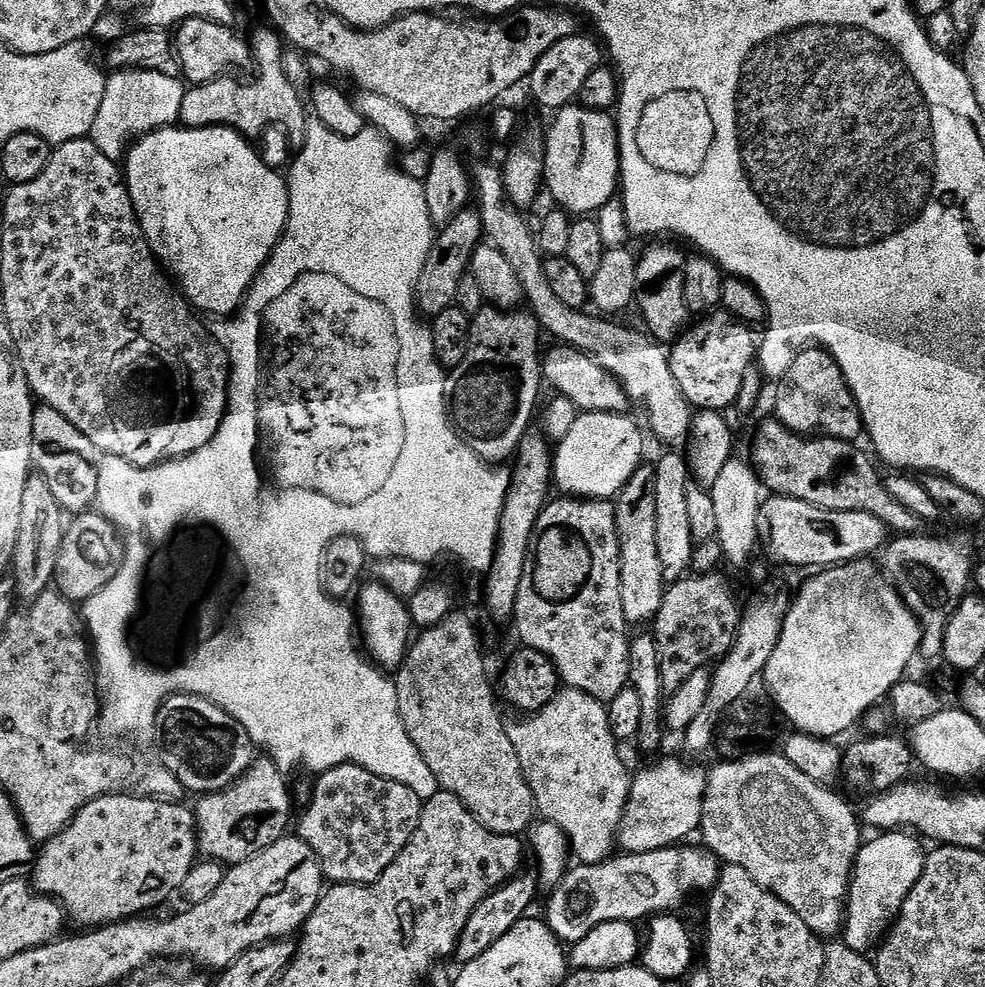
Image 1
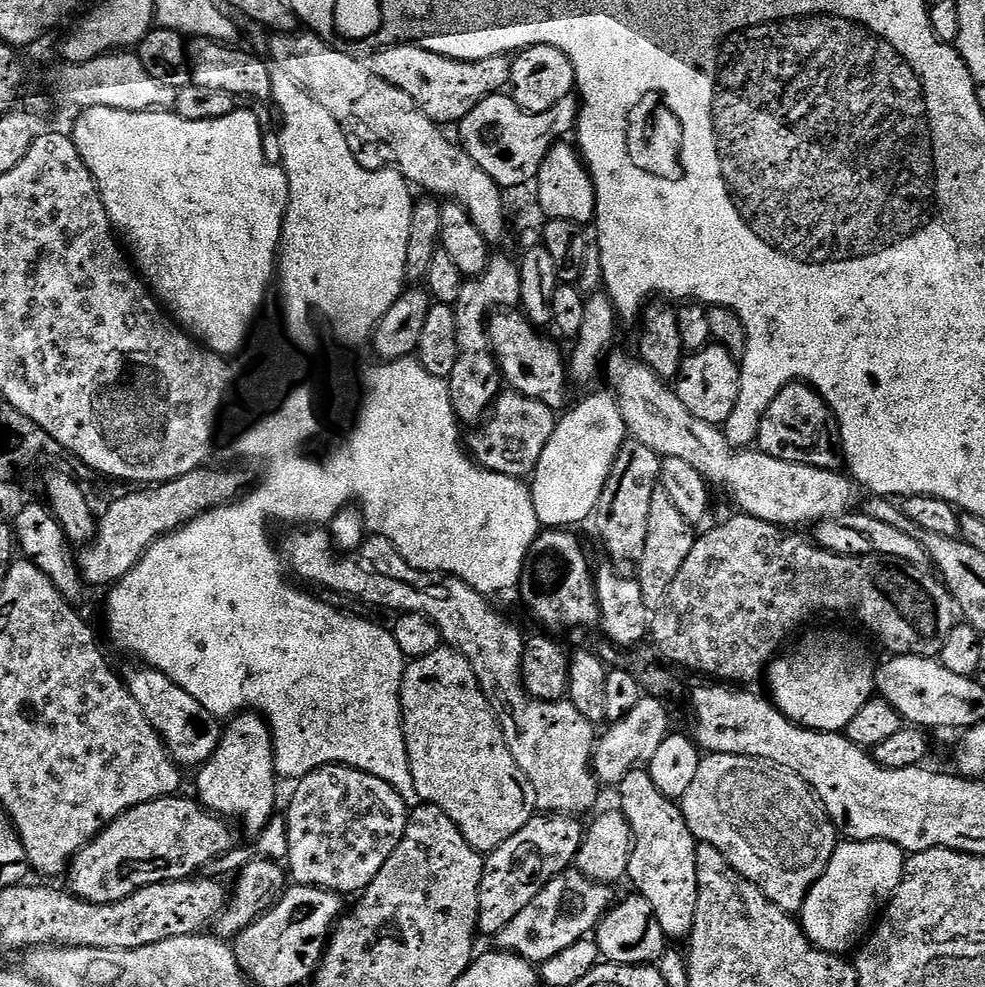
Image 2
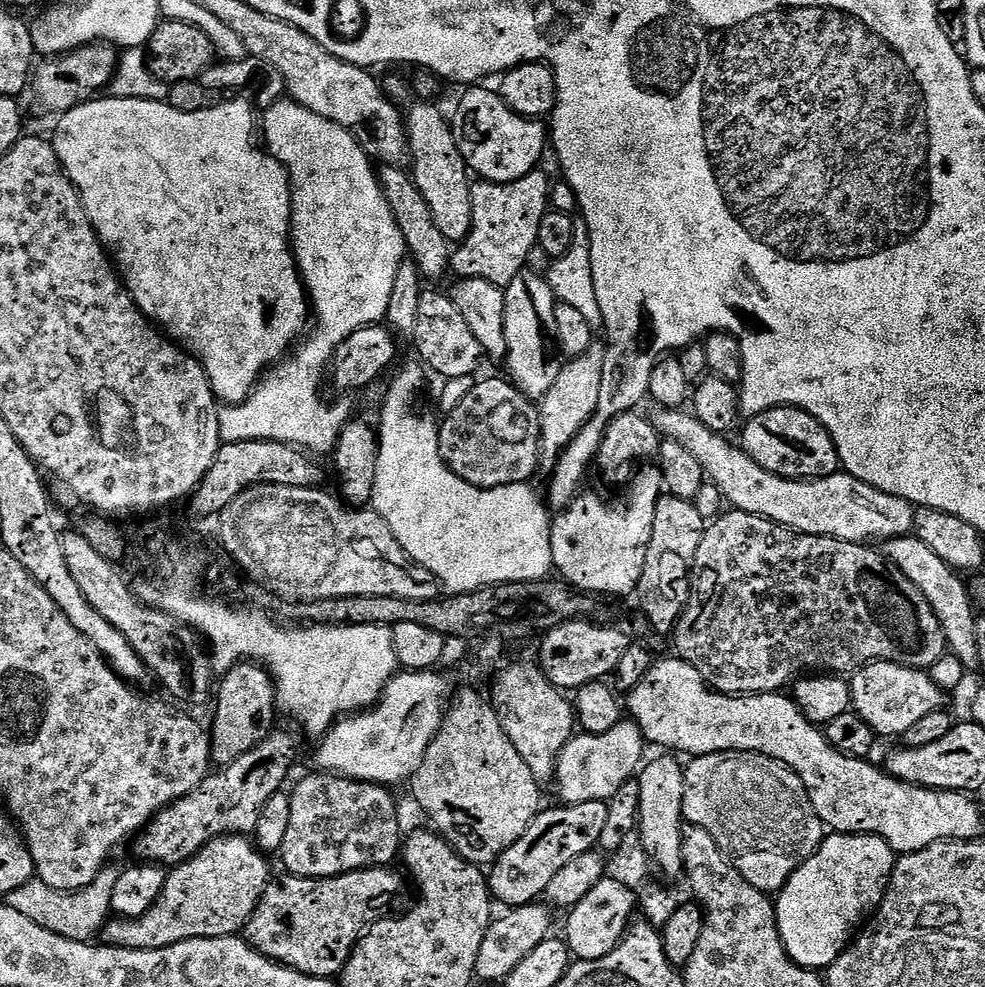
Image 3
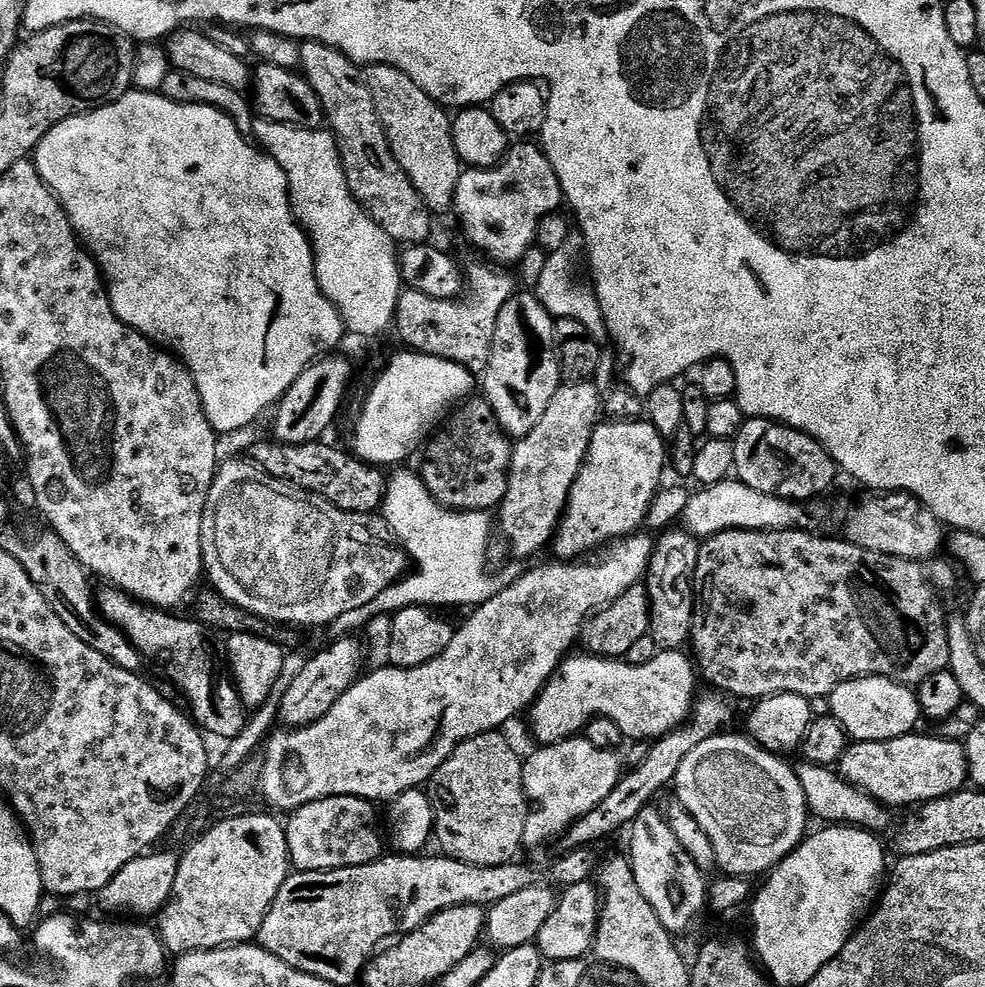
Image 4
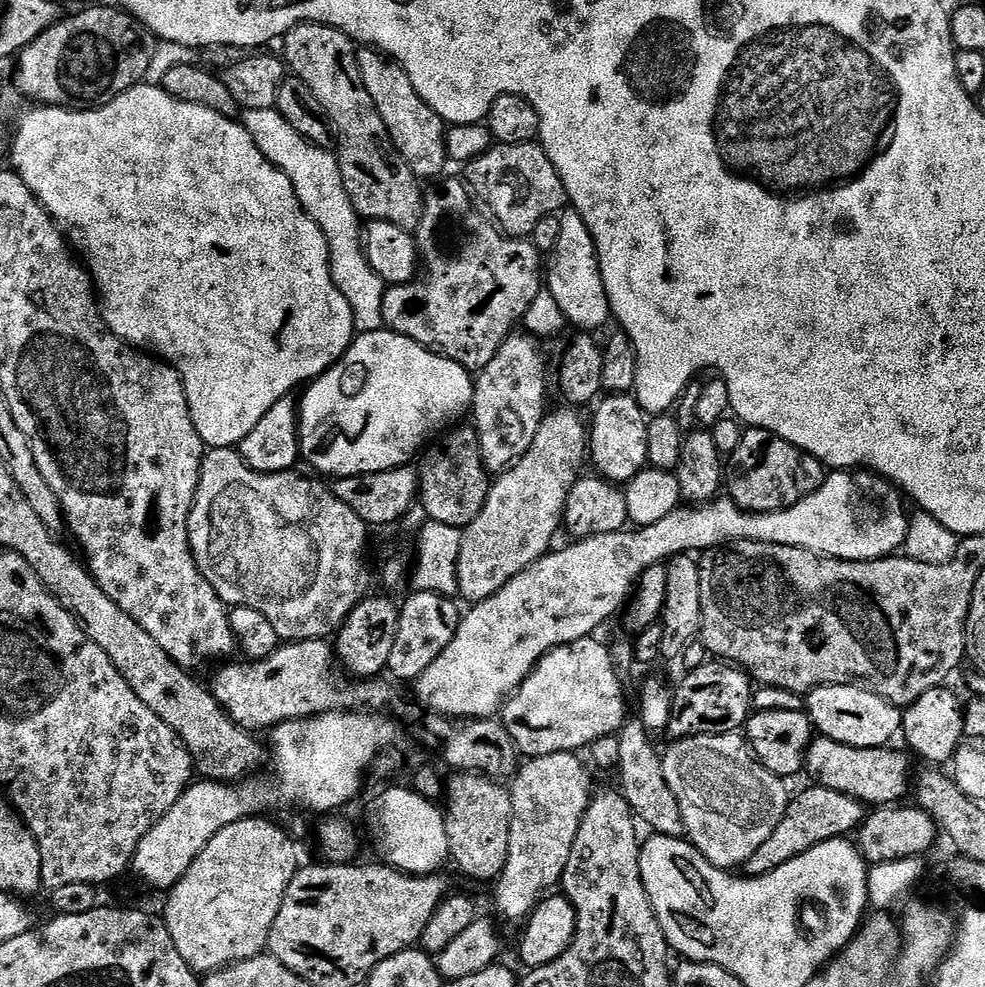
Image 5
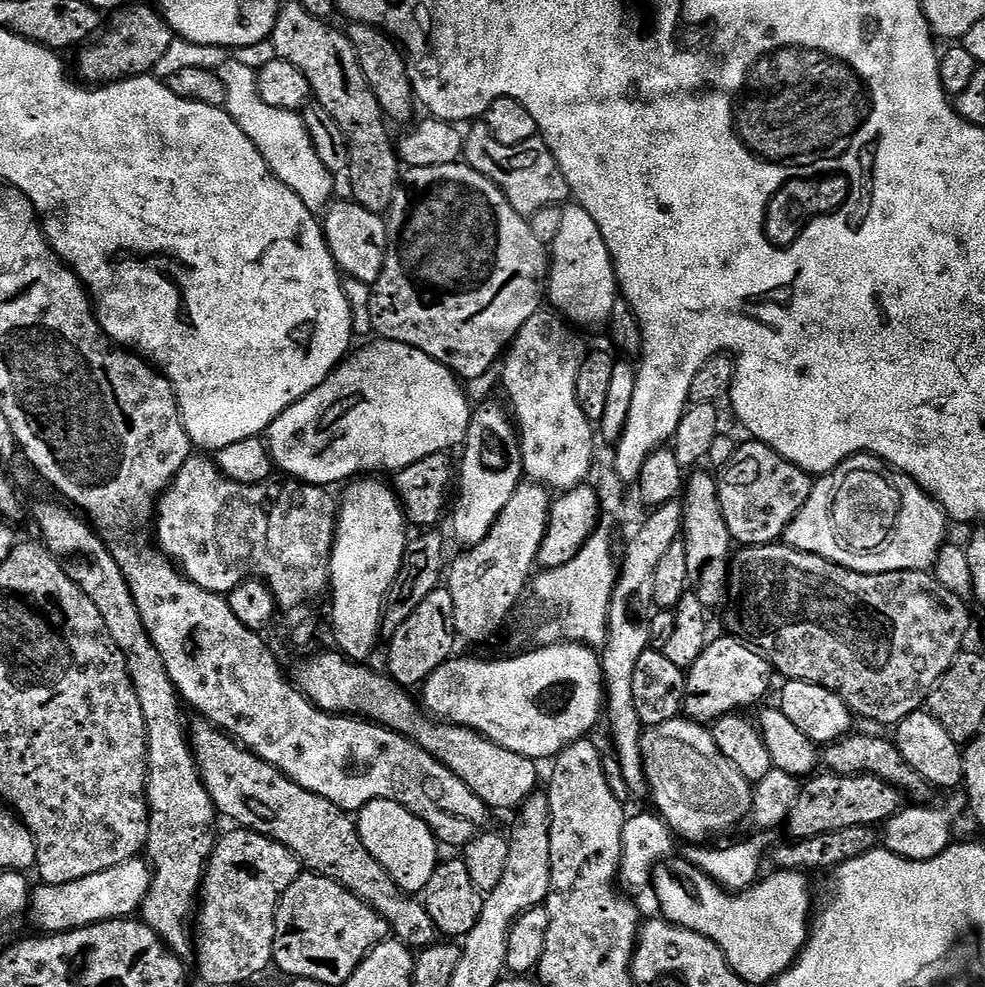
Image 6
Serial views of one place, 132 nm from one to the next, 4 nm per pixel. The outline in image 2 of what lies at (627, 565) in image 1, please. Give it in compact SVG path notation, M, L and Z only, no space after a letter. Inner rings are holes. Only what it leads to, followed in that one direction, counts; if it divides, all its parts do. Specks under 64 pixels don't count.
M629 439L620 449L610 478L602 490L602 498L598 498L594 513L596 532L605 550L617 560L617 565L639 561L644 553L646 534L650 530L650 504L660 484L661 463L662 457L650 450L650 446Z

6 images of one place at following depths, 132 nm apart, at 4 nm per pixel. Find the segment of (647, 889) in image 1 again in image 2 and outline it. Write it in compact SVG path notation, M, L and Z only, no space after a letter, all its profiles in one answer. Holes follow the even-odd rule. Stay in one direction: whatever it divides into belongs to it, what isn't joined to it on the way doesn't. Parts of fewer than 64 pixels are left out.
M569 870L555 876L543 890L502 929L494 938L497 949L515 952L523 960L532 961L533 965L545 964L554 954L562 954L566 946L574 946L574 942L585 939L595 933L599 923L608 915L613 907L613 889L584 876L579 870Z

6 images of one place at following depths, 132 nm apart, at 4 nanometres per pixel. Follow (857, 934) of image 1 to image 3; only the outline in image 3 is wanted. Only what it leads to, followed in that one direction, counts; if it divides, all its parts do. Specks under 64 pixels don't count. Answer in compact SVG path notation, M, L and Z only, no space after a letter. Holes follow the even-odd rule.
M825 835L824 841L820 844L820 851L813 854L789 878L774 900L780 937L784 939L784 948L787 949L791 959L804 968L813 970L831 968L836 959L844 953L846 942L851 941L857 935L861 925L869 919L870 914L875 913L881 902L884 901L897 859L897 853L892 851L892 847L881 836Z

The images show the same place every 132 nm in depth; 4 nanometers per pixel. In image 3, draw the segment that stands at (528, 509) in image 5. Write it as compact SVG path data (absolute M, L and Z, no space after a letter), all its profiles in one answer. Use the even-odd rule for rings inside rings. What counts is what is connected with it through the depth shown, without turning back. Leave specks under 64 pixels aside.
M593 342L586 354L569 359L564 369L558 374L558 382L550 386L550 390L539 401L541 418L540 451L543 459L555 462L560 459L561 452L574 442L578 430L590 422L596 413L598 396L602 391L602 374L608 361L608 350L603 343Z

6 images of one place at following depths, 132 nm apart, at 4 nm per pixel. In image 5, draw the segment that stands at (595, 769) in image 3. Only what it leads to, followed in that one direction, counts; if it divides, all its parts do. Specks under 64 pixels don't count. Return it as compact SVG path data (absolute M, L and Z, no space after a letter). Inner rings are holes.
M572 752L531 757L511 781L510 846L506 866L494 884L496 906L510 920L523 921L550 887L563 879L578 827L594 795L590 772L580 758Z

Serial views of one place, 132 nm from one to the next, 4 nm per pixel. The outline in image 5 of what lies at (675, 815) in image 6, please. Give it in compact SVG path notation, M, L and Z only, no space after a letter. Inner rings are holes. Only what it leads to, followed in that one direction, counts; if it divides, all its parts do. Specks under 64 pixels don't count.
M727 732L721 736L684 736L681 740L672 740L669 745L662 752L664 773L666 782L670 782L670 790L674 790L674 798L678 798L687 839L714 867L739 869L750 854L774 834L774 826L782 822L790 799L790 791L784 785L787 783L757 760L740 732Z

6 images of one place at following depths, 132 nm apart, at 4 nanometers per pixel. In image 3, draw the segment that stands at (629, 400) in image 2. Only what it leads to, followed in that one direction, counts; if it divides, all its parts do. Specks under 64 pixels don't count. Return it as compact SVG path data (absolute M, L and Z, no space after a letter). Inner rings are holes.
M665 408L663 410L657 411L657 416L654 416L654 423L656 425L656 429L661 434L661 437L673 440L674 442L682 443L686 449L690 450L692 454L697 458L698 462L701 463L702 470L704 471L705 477L709 481L712 480L716 483L716 488L721 492L722 495L725 496L726 499L729 500L731 507L735 509L737 512L749 512L750 514L754 514L755 516L761 516L762 518L766 518L767 520L772 520L776 524L781 524L782 526L786 526L787 528L792 528L796 532L801 532L802 534L810 534L811 536L833 536L834 538L838 538L839 540L845 540L846 542L854 542L855 544L863 544L865 542L876 542L872 540L881 540L881 542L887 542L892 540L896 536L906 536L909 535L916 527L916 513L917 509L908 501L906 498L898 498L894 494L886 494L882 490L878 490L874 486L870 486L866 482L862 482L858 478L854 478L853 476L849 476L847 472L841 470L839 472L834 473L833 476L819 476L818 478L814 478L813 480L791 480L790 478L786 478L785 476L779 476L778 474L770 474L770 470L764 470L762 466L758 466L758 462L754 462L754 458L750 458L747 454L744 453L743 447L734 445L728 441L729 437L727 435L715 432L714 430L710 430L707 426L703 424L703 422L698 419L696 415L694 415L691 411L681 410L678 408Z

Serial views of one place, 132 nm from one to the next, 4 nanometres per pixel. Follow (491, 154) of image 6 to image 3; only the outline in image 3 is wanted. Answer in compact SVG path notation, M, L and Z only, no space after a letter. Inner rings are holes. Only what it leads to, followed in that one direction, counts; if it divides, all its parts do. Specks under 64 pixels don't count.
M544 170L526 174L526 178L518 178L505 184L476 182L472 185L472 230L459 245L460 249L452 252L450 265L453 273L460 278L486 278L486 282L494 282L506 286L514 282L518 273L525 271L528 255L537 251L538 226L542 218L550 210L550 179Z

